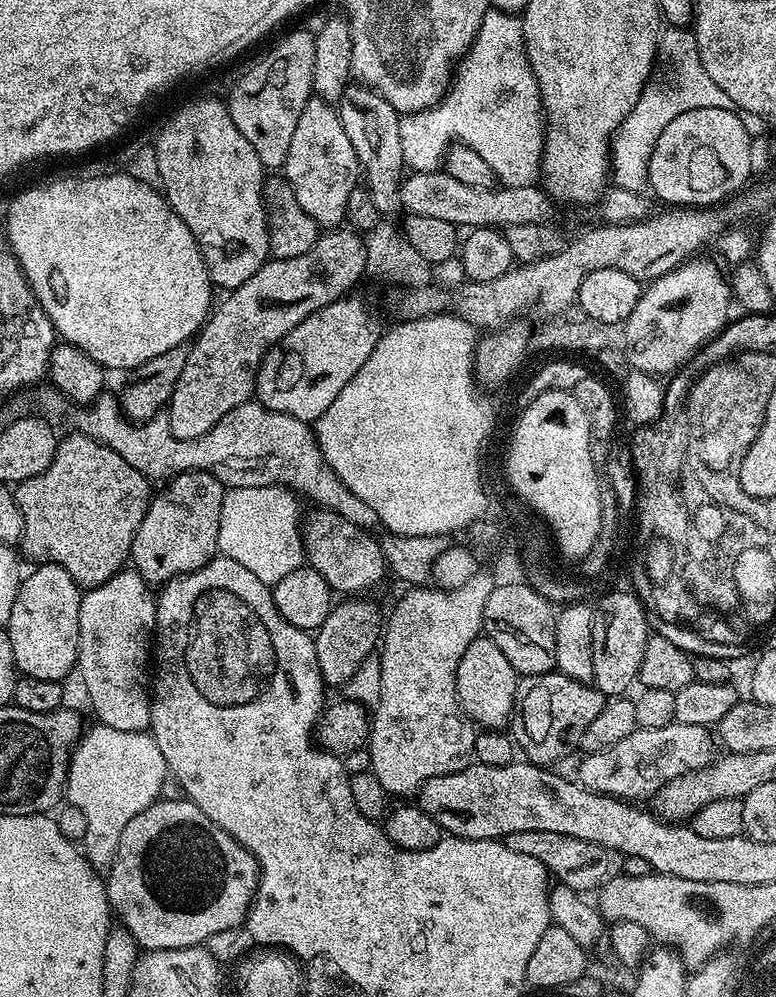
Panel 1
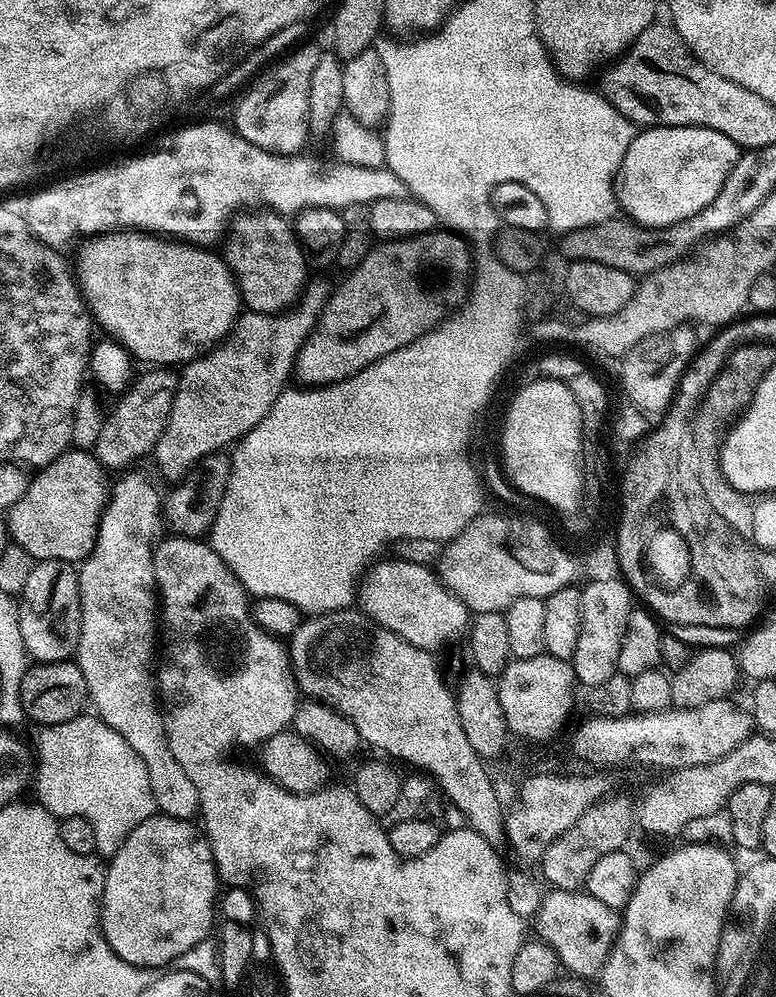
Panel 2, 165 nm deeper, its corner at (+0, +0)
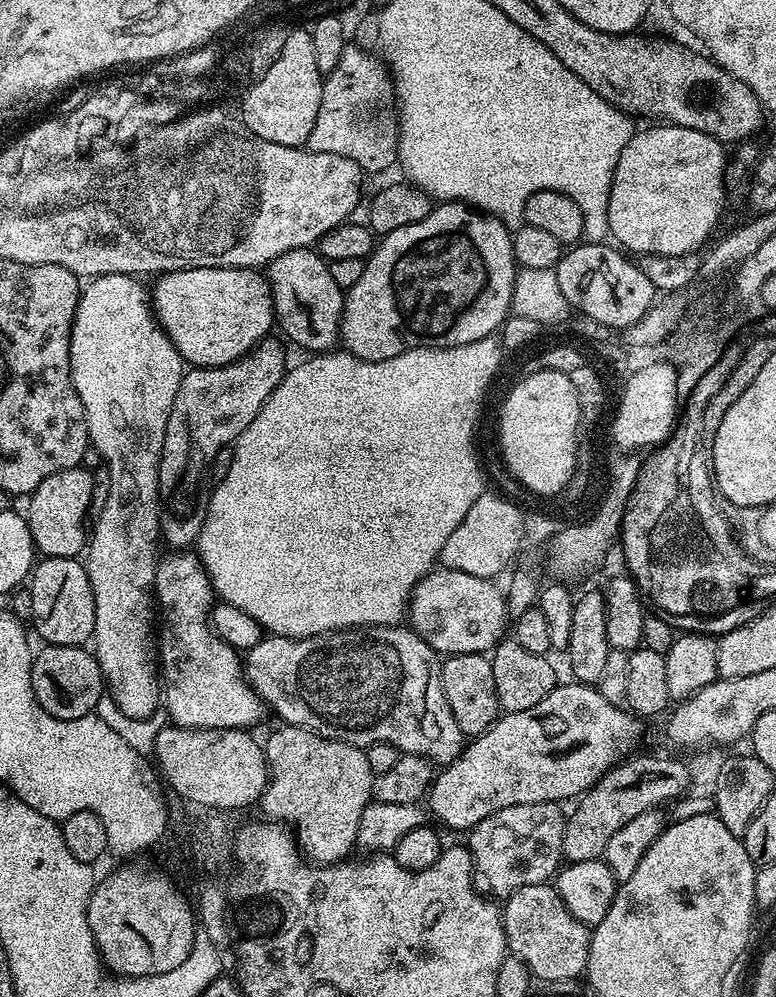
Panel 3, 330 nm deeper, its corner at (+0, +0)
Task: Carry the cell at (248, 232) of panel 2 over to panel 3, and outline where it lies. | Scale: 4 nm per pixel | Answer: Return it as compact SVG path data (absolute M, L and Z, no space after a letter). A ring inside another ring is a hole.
M295 248L286 254L282 254L278 258L269 260L266 265L266 279L268 282L268 288L272 292L272 307L274 309L275 319L278 321L278 328L281 328L281 330L284 331L298 347L305 348L305 353L308 354L323 354L329 350L335 349L340 340L340 319L344 313L344 297L346 292L345 289L338 286L338 282L334 282L334 278L330 278L328 265L329 261L325 260L324 257L320 255L319 251L313 250L312 248Z

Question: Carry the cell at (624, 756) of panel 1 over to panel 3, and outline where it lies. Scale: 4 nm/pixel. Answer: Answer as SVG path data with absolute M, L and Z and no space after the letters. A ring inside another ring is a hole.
M523 804L522 806L506 806L486 818L482 818L467 833L466 847L472 853L472 863L475 871L488 883L487 891L493 897L506 898L514 890L522 890L522 886L534 886L553 879L554 873L561 867L562 838L564 837L565 813L560 813L561 805Z

